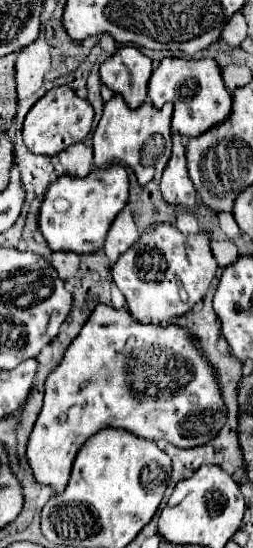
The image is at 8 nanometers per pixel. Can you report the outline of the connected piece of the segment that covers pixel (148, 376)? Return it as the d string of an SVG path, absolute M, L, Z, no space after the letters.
M96 305L96 309L92 311L90 319L82 327L82 333L78 333L78 337L70 343L70 347L64 353L64 359L60 361L60 365L46 379L46 397L44 397L42 411L40 411L40 415L36 419L36 425L32 429L32 433L30 433L30 439L28 439L26 459L28 459L28 465L32 469L32 475L34 475L36 483L48 485L48 487L54 489L54 495L60 495L66 489L66 485L68 485L68 473L72 469L72 461L74 461L78 449L86 443L86 439L90 439L94 433L98 433L102 429L114 427L114 429L130 431L136 437L150 439L150 441L166 439L166 441L170 441L176 447L198 447L198 445L208 443L212 437L216 437L218 429L222 429L224 423L226 423L226 407L224 407L224 401L222 401L222 395L220 395L220 389L218 389L214 371L212 371L210 363L204 359L204 355L200 353L200 349L196 347L194 337L186 329L182 329L178 325L170 325L170 327L144 325L144 323L138 323L136 319L132 319L132 315L126 309L112 309L108 305Z

